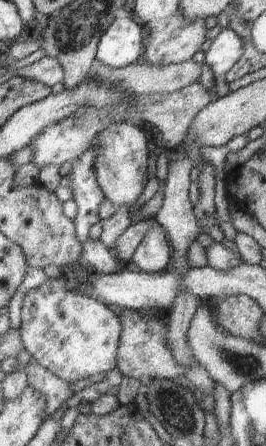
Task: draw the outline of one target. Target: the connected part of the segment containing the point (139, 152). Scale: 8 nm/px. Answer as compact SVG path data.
M132 122L117 123L108 126L103 132L98 134L97 142L93 145L98 146L96 156L96 181L99 188L103 191L104 198L107 199L115 208L119 206L127 206L135 208L135 202L139 200L139 196L143 192L147 177L147 161L149 159L149 150L147 146L147 138L144 132Z

